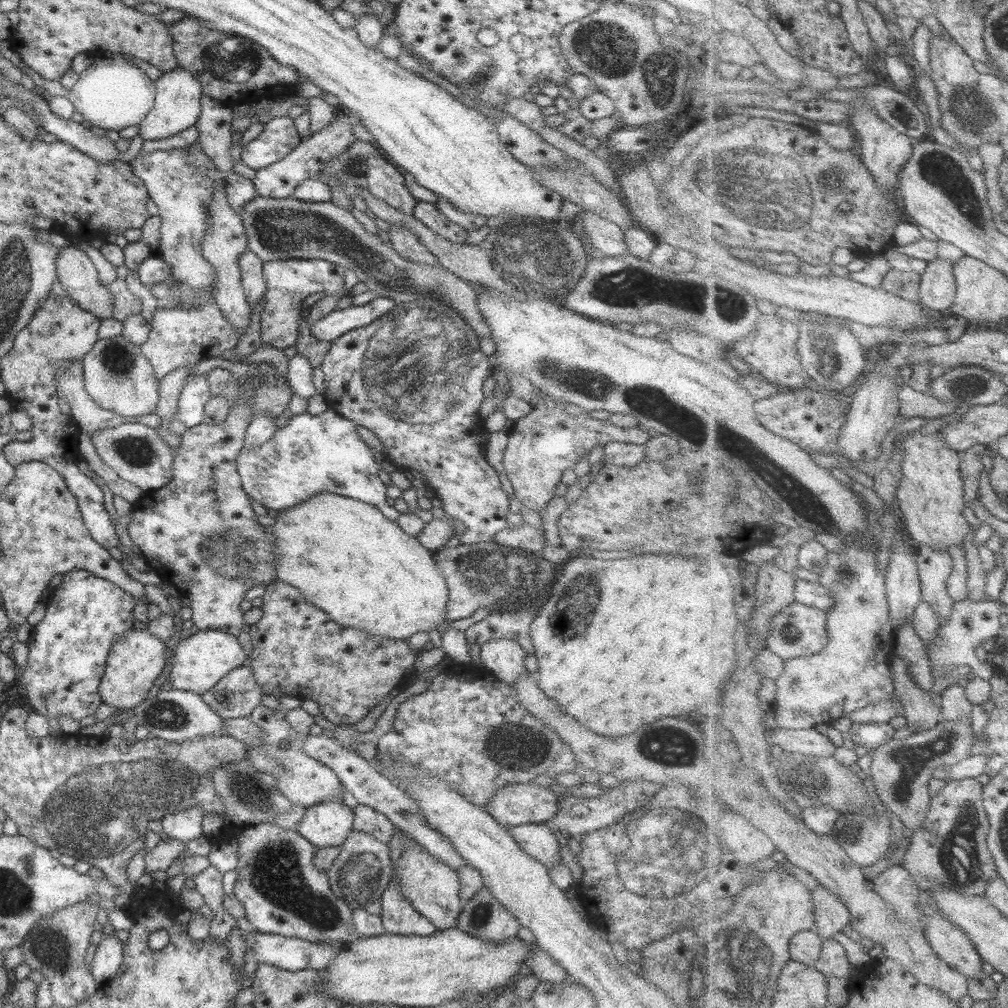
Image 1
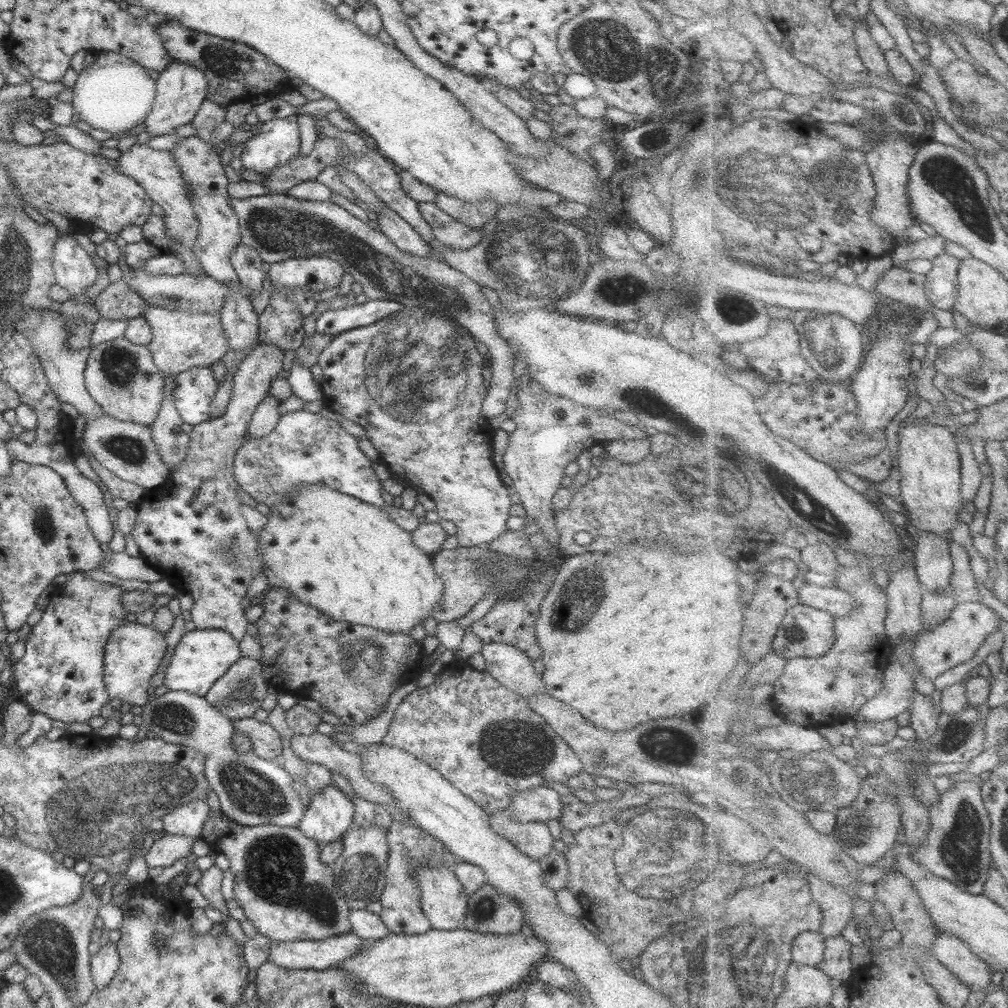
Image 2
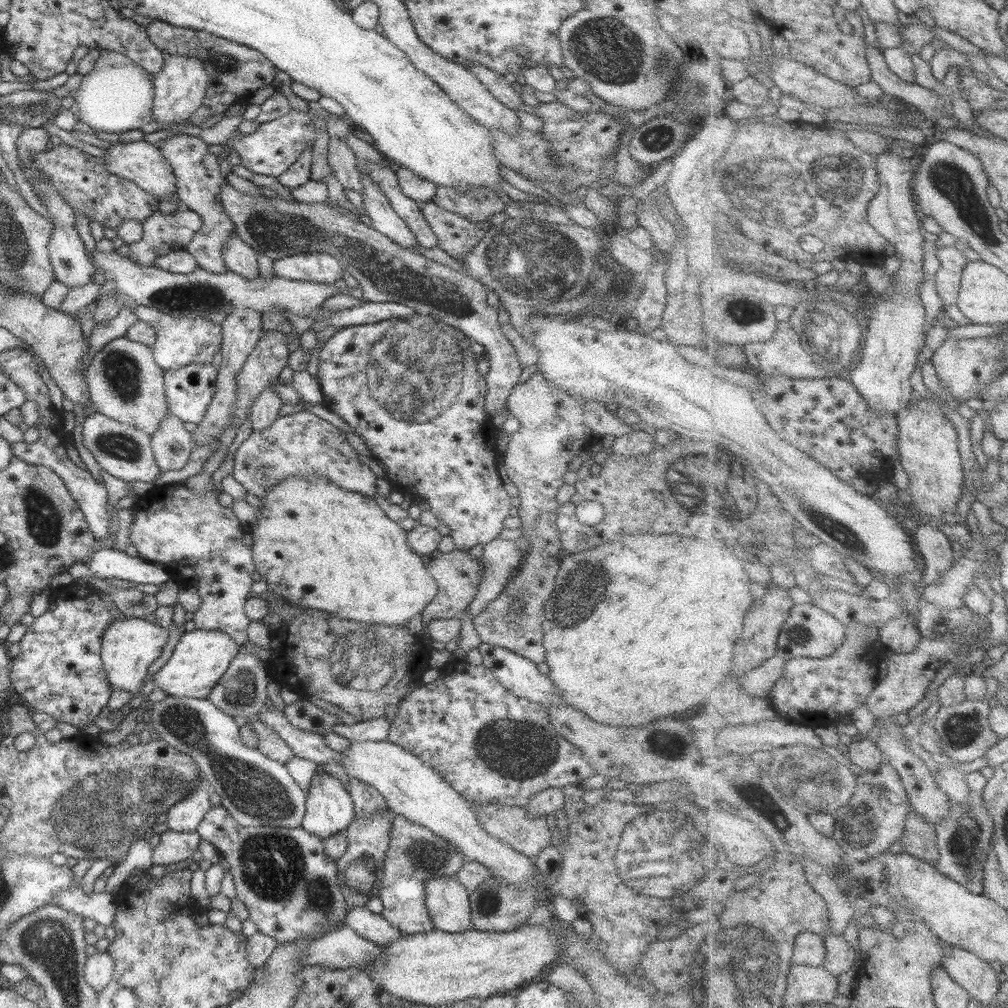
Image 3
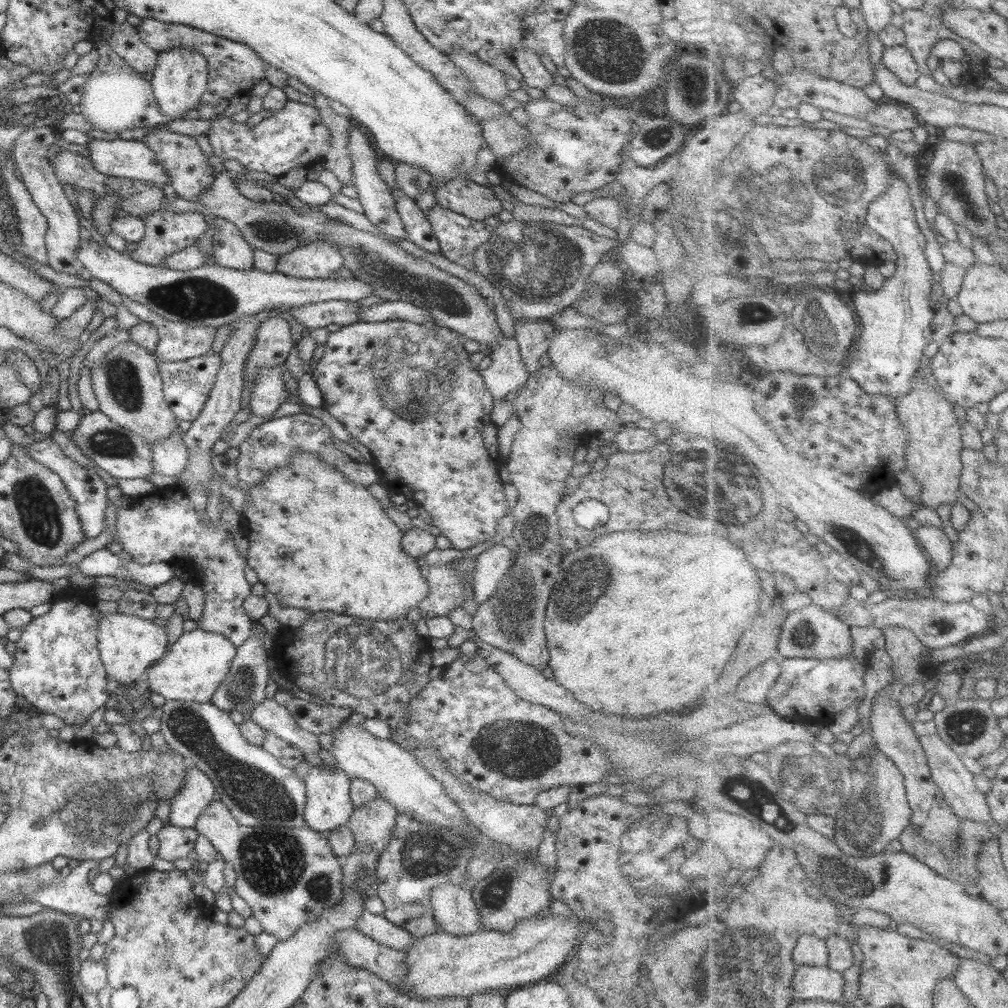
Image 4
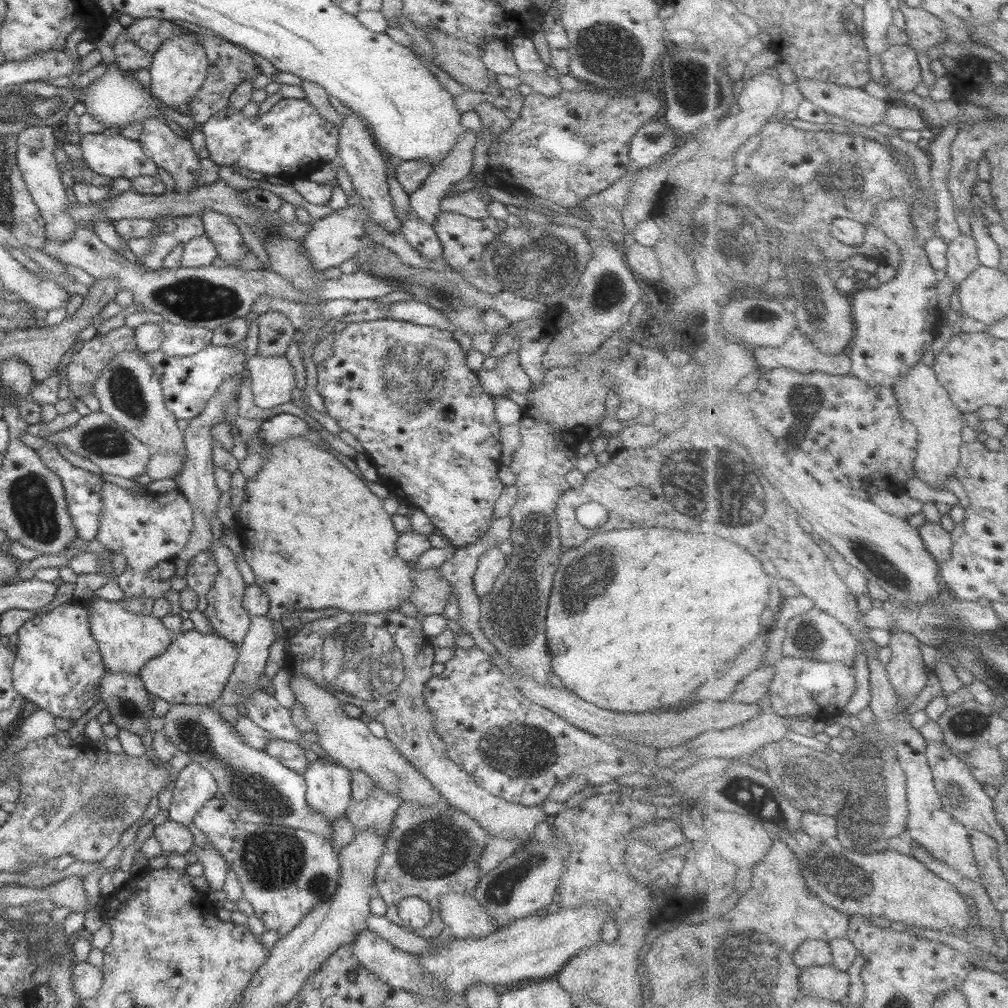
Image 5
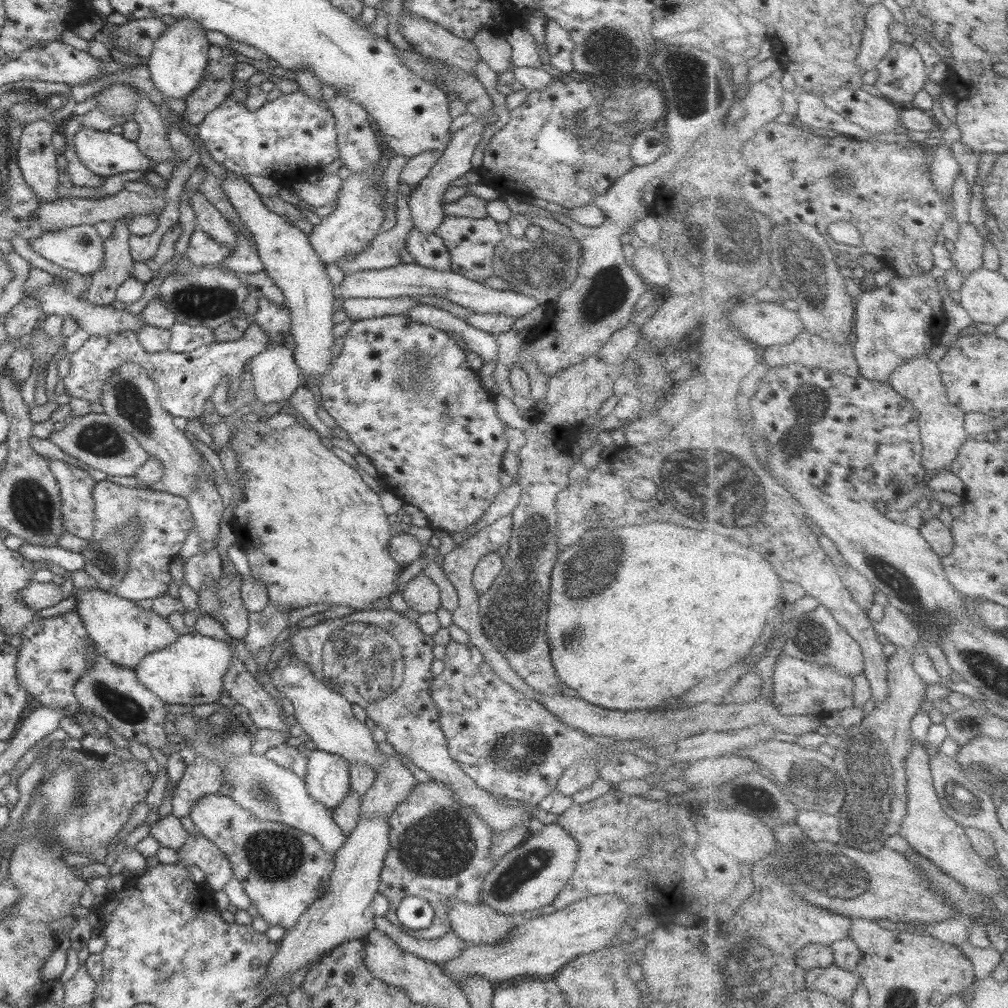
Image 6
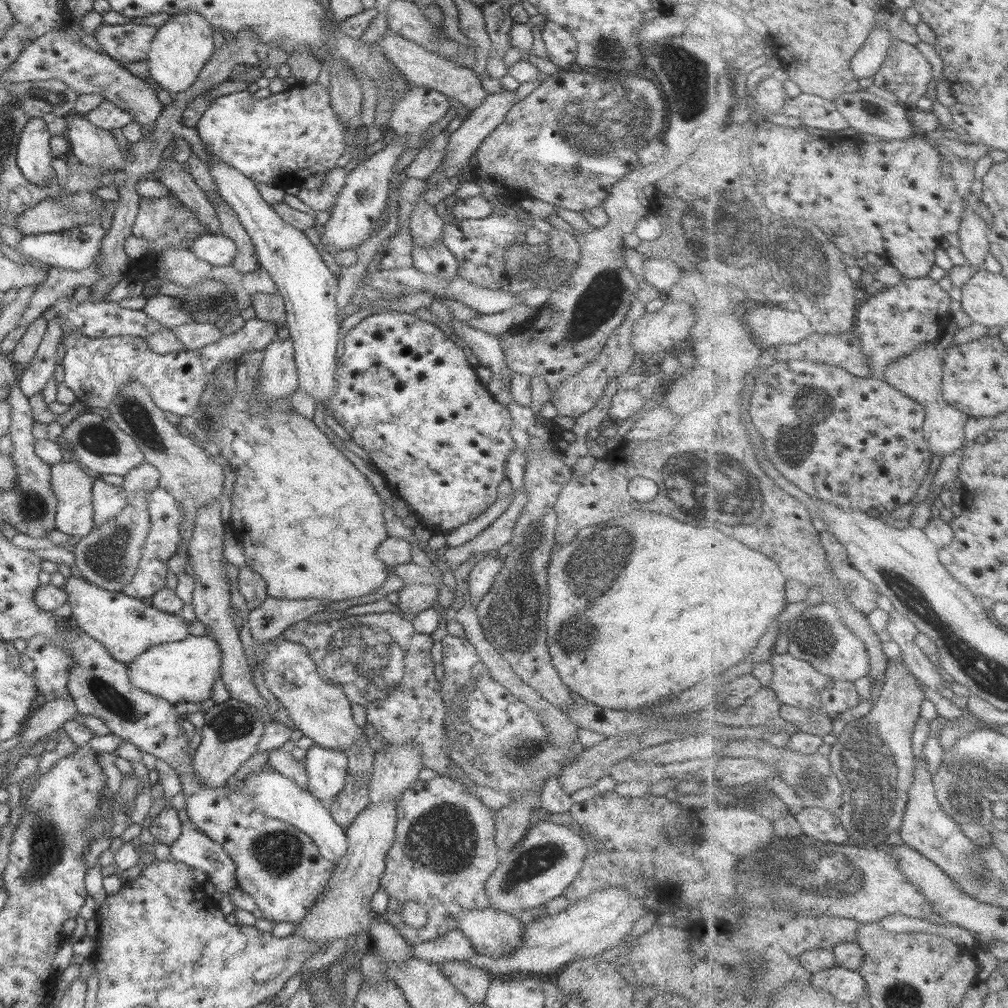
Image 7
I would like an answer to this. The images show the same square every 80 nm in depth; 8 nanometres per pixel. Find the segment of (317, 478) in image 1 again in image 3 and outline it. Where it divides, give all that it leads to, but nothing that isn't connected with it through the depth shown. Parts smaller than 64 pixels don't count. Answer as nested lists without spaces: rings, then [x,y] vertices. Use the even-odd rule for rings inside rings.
[[[308,411],[298,412],[297,414],[285,415],[279,417],[270,428],[266,430],[253,431],[235,453],[235,465],[233,469],[233,477],[242,484],[246,491],[250,492],[258,498],[262,498],[270,488],[279,480],[290,475],[322,475],[329,478],[334,484],[350,490],[350,492],[358,492],[362,496],[368,496],[374,500],[376,496],[376,480],[377,475],[358,459],[354,448],[350,446],[346,440],[344,432],[335,428],[332,424],[318,418]]]

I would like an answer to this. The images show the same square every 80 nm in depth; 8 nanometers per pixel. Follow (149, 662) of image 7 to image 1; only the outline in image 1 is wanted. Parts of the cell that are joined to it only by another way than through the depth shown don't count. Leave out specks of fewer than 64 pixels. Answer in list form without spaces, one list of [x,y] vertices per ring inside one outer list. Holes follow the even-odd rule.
[[[202,630],[189,638],[180,639],[179,643],[175,648],[169,679],[166,681],[176,690],[202,695],[222,680],[230,670],[242,666],[248,660],[238,638],[219,630]]]

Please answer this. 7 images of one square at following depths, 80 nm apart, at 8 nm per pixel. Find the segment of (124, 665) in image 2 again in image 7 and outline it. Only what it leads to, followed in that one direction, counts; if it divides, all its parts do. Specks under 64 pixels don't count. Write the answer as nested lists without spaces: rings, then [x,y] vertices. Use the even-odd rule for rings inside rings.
[[[71,575],[63,586],[72,607],[71,618],[88,636],[98,640],[114,657],[129,665],[139,654],[154,646],[180,642],[191,636],[189,624],[177,613],[164,612],[122,592],[107,591],[82,577]]]

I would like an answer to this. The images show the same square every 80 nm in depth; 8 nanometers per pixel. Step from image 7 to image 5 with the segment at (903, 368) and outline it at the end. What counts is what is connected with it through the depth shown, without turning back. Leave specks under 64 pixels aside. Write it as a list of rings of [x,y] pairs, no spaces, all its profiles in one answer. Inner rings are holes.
[[[918,363],[918,366],[914,366],[910,370],[910,376],[906,376],[902,382],[898,383],[895,388],[896,396],[898,398],[898,404],[902,409],[902,414],[907,419],[912,421],[912,424],[918,428],[918,458],[917,458],[917,474],[918,477],[926,482],[928,485],[938,488],[940,490],[947,489],[945,485],[952,475],[957,477],[958,467],[961,466],[962,460],[962,448],[964,443],[964,418],[962,418],[962,412],[959,407],[954,403],[950,392],[942,386],[936,369],[934,366],[928,366],[928,364]]]

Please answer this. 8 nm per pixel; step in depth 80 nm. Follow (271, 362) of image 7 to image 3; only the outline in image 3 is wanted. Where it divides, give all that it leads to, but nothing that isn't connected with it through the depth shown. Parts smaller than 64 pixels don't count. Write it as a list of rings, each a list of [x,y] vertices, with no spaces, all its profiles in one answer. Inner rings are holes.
[[[270,384],[264,392],[252,404],[250,408],[250,420],[253,431],[270,428],[279,418],[278,414],[283,406],[282,400],[276,394],[276,385]]]

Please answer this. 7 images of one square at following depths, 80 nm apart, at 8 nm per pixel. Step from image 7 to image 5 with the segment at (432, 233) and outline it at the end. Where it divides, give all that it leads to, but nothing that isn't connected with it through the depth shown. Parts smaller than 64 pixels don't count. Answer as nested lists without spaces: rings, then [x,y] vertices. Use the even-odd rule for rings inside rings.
[[[468,129],[464,131],[450,149],[450,152],[443,158],[440,164],[436,164],[431,171],[430,176],[426,177],[422,186],[409,194],[409,203],[418,218],[424,224],[434,225],[437,216],[441,213],[442,198],[450,192],[451,187],[460,180],[469,178],[470,170],[472,170],[472,162],[474,162],[474,146],[476,146],[476,131]]]

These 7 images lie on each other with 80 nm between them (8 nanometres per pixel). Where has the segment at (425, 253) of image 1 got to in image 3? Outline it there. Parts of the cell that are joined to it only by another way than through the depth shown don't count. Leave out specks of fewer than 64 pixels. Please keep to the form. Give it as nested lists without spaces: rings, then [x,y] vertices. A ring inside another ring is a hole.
[[[361,175],[363,184],[363,208],[372,221],[371,227],[384,236],[392,239],[396,244],[413,250],[417,244],[414,233],[408,225],[397,215],[392,208],[389,198],[380,190],[380,187],[366,175]]]

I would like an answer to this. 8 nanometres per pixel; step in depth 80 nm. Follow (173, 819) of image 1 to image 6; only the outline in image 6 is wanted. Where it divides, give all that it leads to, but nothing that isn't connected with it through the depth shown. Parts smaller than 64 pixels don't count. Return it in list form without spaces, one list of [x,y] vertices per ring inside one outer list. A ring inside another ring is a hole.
[[[195,755],[192,764],[186,767],[183,777],[173,790],[172,814],[176,818],[189,816],[195,800],[206,794],[218,793],[223,785],[225,768],[206,755]]]

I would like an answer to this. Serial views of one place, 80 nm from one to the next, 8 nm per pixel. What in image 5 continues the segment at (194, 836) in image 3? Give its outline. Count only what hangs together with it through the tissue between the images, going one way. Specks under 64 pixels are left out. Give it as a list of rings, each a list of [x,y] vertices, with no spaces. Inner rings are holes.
[[[172,819],[155,826],[153,834],[160,842],[164,857],[173,853],[186,856],[194,846],[194,838],[188,826]]]

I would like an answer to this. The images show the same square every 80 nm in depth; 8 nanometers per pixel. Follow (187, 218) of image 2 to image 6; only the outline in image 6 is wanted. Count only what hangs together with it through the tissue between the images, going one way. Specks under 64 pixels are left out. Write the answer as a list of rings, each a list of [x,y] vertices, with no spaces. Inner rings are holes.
[[[82,125],[80,130],[74,134],[74,146],[82,165],[103,178],[132,171],[147,172],[153,168],[153,163],[140,152],[136,142],[127,140],[120,134],[97,131]]]

